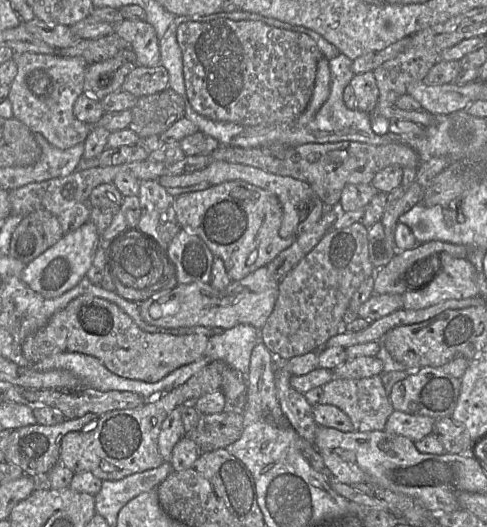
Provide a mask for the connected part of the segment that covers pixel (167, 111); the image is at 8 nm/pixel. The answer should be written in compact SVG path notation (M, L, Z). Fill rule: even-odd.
M166 89L138 99L131 109L132 120L128 128L141 140L166 132L177 121L186 116L186 106L181 95Z

